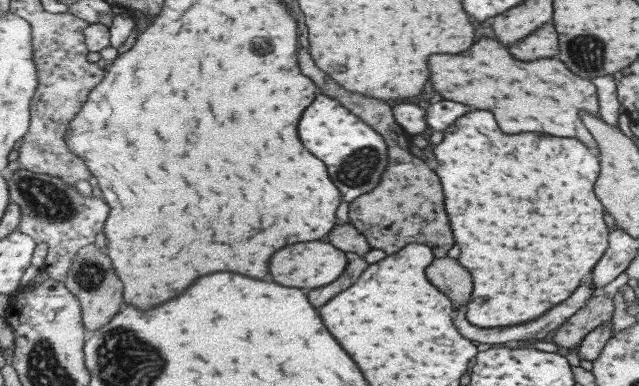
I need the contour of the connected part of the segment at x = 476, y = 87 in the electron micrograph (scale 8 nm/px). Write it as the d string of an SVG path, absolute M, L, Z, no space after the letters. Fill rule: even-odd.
M486 39L460 55L434 55L430 59L430 69L438 93L446 99L492 111L498 117L498 125L510 135L540 131L554 137L574 137L590 149L596 147L582 121L578 121L580 111L600 119L596 87L590 81L572 75L558 59L516 61L496 39Z

